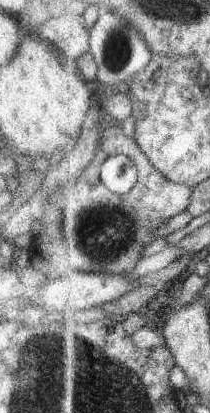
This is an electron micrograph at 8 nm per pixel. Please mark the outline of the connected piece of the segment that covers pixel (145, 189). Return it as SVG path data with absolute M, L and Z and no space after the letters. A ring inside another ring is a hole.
M100 115L92 139L87 153L77 163L75 185L64 186L44 198L42 218L33 228L28 271L42 272L45 280L57 279L66 273L73 275L76 271L93 272L97 277L104 271L119 275L130 272L140 260L142 246L154 239L152 230L184 212L192 202L193 188L174 182L159 171L136 138L126 134L121 124ZM115 154L127 156L138 170L136 183L123 195L112 193L100 180L102 162Z

